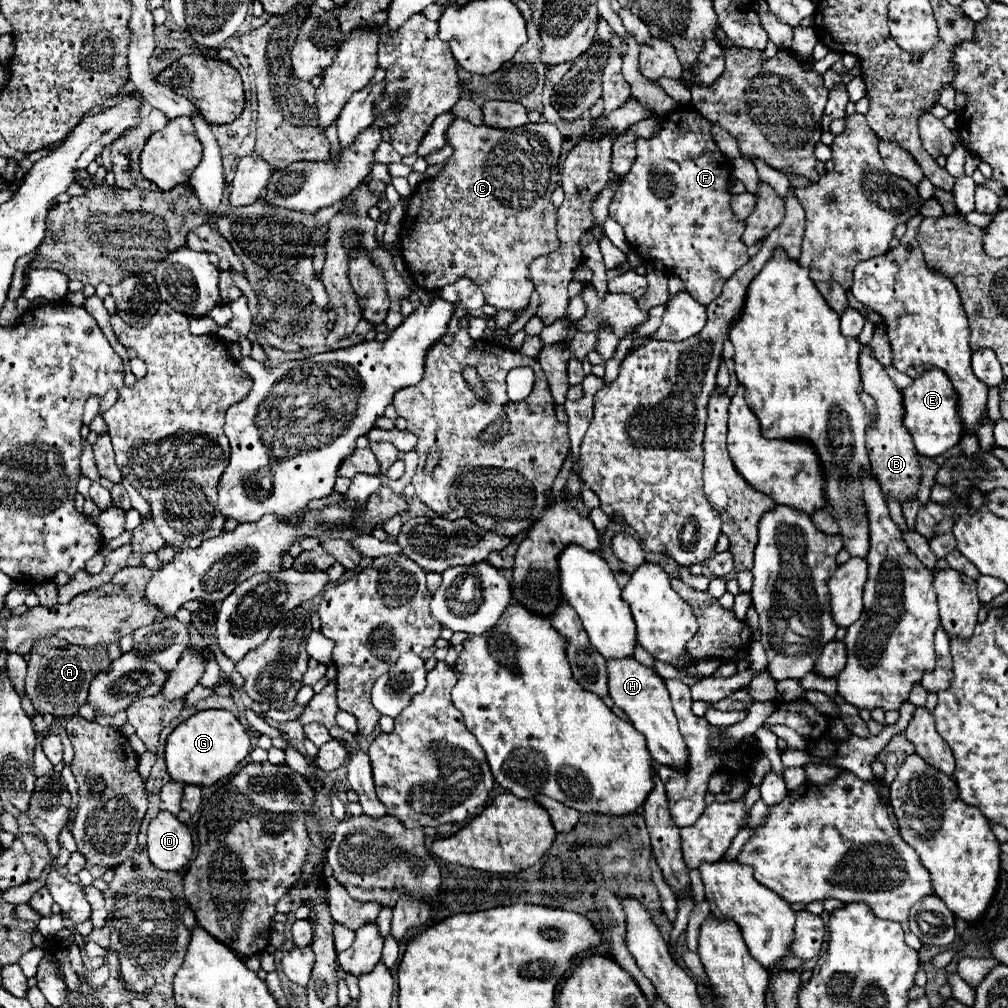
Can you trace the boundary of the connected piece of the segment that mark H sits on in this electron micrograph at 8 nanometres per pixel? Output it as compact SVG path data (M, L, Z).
M608 660L608 686L610 686L610 696L614 704L622 708L626 716L630 718L630 722L634 724L634 728L646 736L652 758L658 764L684 770L688 760L686 758L688 748L678 730L678 720L674 716L664 680L656 676L650 668L638 664L636 660Z

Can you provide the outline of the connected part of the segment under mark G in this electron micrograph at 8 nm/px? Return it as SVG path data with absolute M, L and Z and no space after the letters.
M202 710L174 728L166 742L166 766L172 780L194 786L212 786L230 776L250 752L250 736L228 710Z

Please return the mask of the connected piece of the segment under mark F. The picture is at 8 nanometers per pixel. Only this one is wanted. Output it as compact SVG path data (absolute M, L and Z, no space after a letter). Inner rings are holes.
M678 108L666 116L658 136L650 140L638 138L636 162L622 178L610 204L610 216L624 228L634 252L650 264L660 264L668 274L680 276L686 292L704 306L714 300L726 280L750 260L746 244L742 242L746 222L738 220L730 208L730 162L714 144L710 128L712 124L694 108Z

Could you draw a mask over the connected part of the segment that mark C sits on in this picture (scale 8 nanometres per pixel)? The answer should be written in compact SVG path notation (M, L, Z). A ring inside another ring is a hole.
M456 118L446 130L446 142L454 148L444 170L436 178L426 178L414 190L400 230L400 254L414 278L426 290L436 292L458 278L470 278L484 292L486 304L496 310L518 314L530 302L534 284L528 266L534 258L560 248L556 236L556 208L550 194L560 184L560 144L562 136L554 124L526 124L516 130L496 130L490 126L472 126Z

